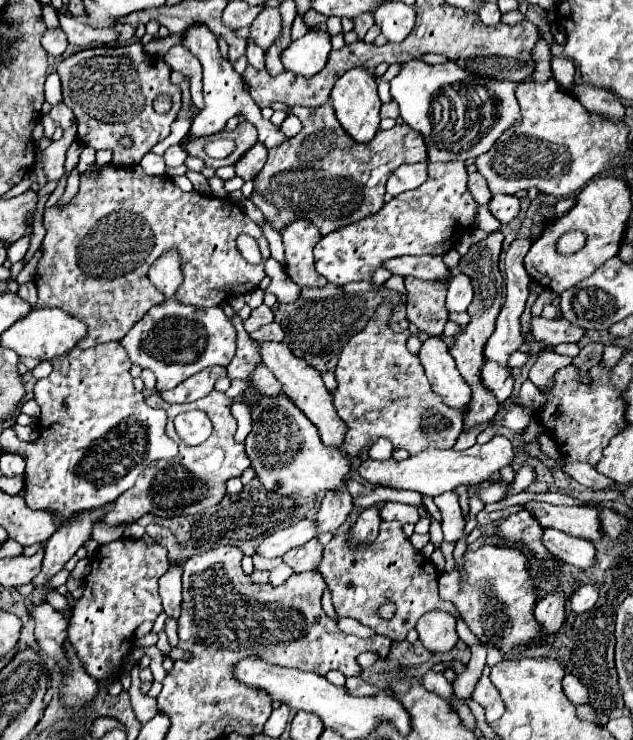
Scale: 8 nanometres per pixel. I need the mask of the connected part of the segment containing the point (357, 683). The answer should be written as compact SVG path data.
M354 677L346 681L346 689L348 689L350 695L356 695L356 697L372 697L372 695L378 695L380 693L376 687L368 685L362 679L354 679Z

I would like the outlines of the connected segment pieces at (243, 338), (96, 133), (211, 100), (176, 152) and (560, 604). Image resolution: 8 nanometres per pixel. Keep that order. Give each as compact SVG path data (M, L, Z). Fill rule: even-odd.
M240 315L232 317L232 325L234 325L236 333L238 333L238 349L236 349L234 359L226 367L228 377L230 379L248 379L250 373L254 371L254 367L260 363L260 347L256 347L256 343L244 331Z
M140 41L124 47L124 45L104 45L104 47L92 47L92 49L84 49L78 51L70 57L66 57L60 65L58 65L58 75L62 79L62 91L64 91L64 105L68 105L78 121L78 137L84 145L92 147L92 149L110 149L114 153L112 163L122 163L122 165L138 165L140 159L162 139L166 139L170 135L170 125L176 119L176 113L180 111L180 99L182 99L182 91L178 85L170 83L170 67L164 63L162 57L150 57L148 53L144 53L144 45ZM158 93L172 93L174 97L174 107L164 113L158 115L152 107L152 101L156 99ZM122 137L130 137L132 145L124 147L120 143Z
M196 25L196 27L190 27L186 33L184 33L184 41L182 41L184 47L188 47L192 51L192 55L196 55L202 63L202 83L204 83L204 107L200 109L200 113L196 115L192 127L190 127L190 135L192 137L204 137L204 135L212 135L212 133L218 133L224 129L226 121L234 115L244 115L244 119L248 119L252 125L256 125L258 133L260 133L260 143L268 149L280 145L286 141L284 133L272 125L270 121L266 121L262 117L260 121L260 107L252 101L250 93L246 91L244 87L244 79L232 69L230 61L226 61L220 51L218 51L218 41L216 41L216 35L212 35L204 25Z
M172 145L172 147L168 147L166 153L164 153L164 161L166 161L168 167L178 167L178 165L182 165L186 157L188 157L188 153L186 153L180 145Z
M552 591L538 601L534 613L536 613L536 621L544 627L544 631L554 633L562 627L562 621L566 617L564 603L566 603L566 595L562 591Z

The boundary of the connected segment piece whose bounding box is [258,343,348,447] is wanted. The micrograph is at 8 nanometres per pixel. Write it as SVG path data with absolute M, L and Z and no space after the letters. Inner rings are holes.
M258 343L262 347L262 361L268 369L272 369L272 373L276 375L276 379L282 383L282 393L292 399L292 403L318 427L320 437L324 441L324 445L332 445L332 447L340 447L344 441L344 435L348 431L346 423L338 417L336 409L332 407L332 397L328 393L328 389L324 387L324 381L320 377L320 373L310 367L304 359L298 359L286 343Z

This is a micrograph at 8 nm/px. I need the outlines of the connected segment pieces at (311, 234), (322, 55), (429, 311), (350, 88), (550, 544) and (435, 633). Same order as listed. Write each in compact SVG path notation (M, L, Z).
M300 219L288 225L282 233L282 241L286 247L286 261L288 261L288 277L300 287L324 287L328 281L316 273L312 249L322 239L320 231Z
M308 29L306 35L292 41L280 55L280 61L284 69L302 75L312 77L318 71L324 69L328 53L330 53L330 35L322 31Z
M406 277L404 281L408 289L408 321L430 337L440 337L448 321L448 311L444 307L446 285L438 281L422 281L416 277Z
M358 67L358 69L350 69L344 77L340 77L334 83L334 89L330 93L332 99L332 107L336 111L336 117L340 121L340 125L344 127L344 131L360 143L368 143L380 129L380 97L376 93L376 81L374 75L368 73L366 69Z
M544 529L544 547L560 561L578 569L588 569L594 563L594 545L556 529Z
M444 611L424 613L416 623L416 631L420 635L422 645L434 653L450 651L458 641L456 619Z

